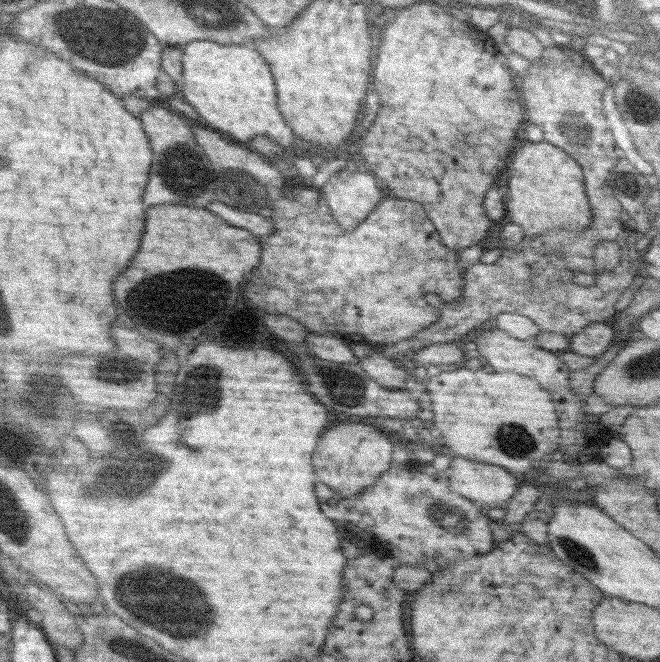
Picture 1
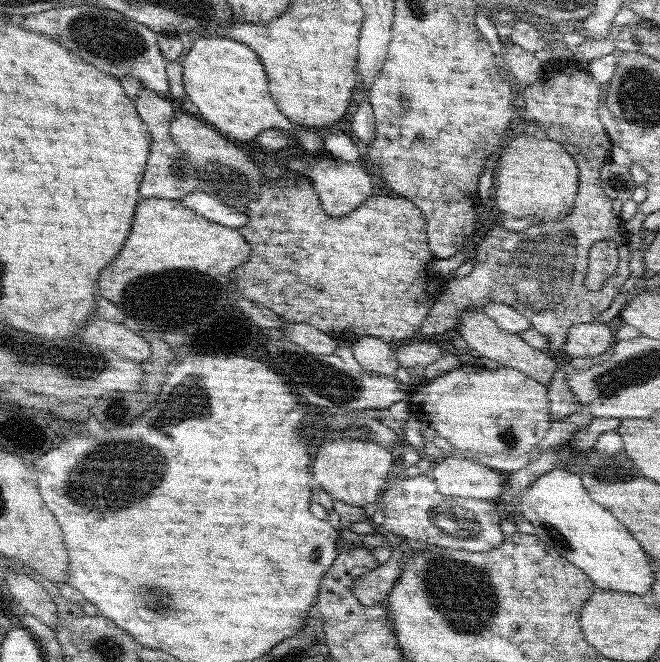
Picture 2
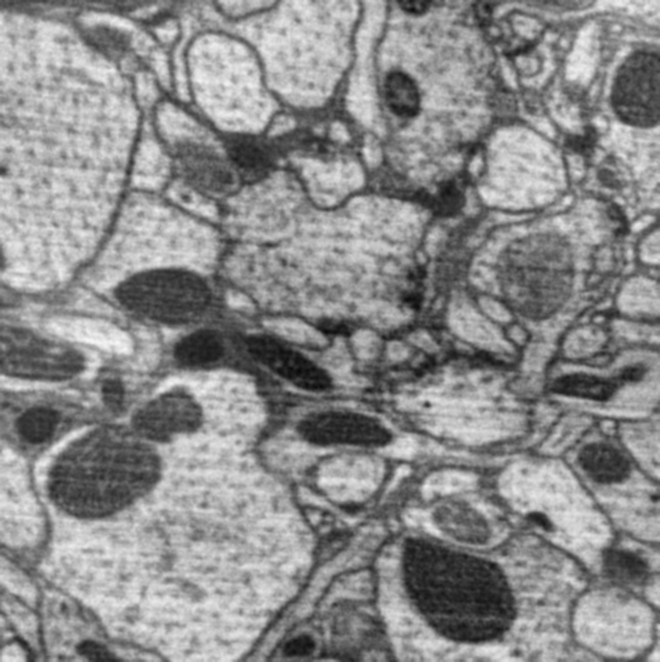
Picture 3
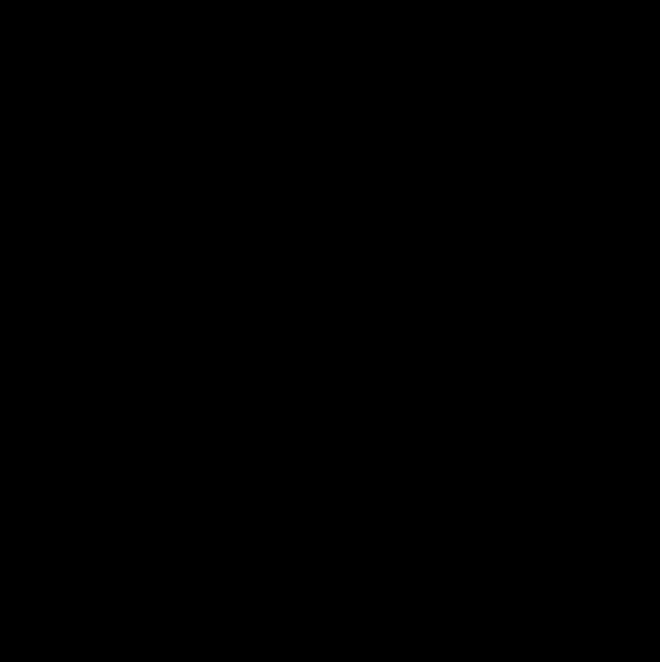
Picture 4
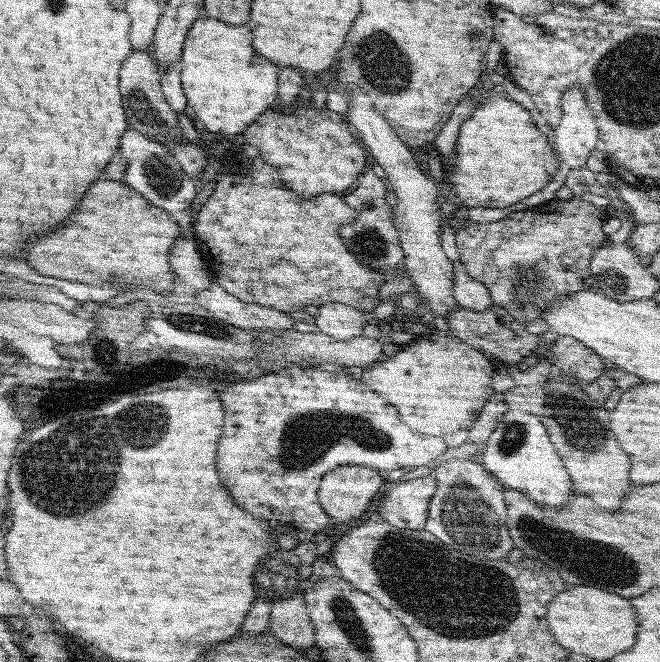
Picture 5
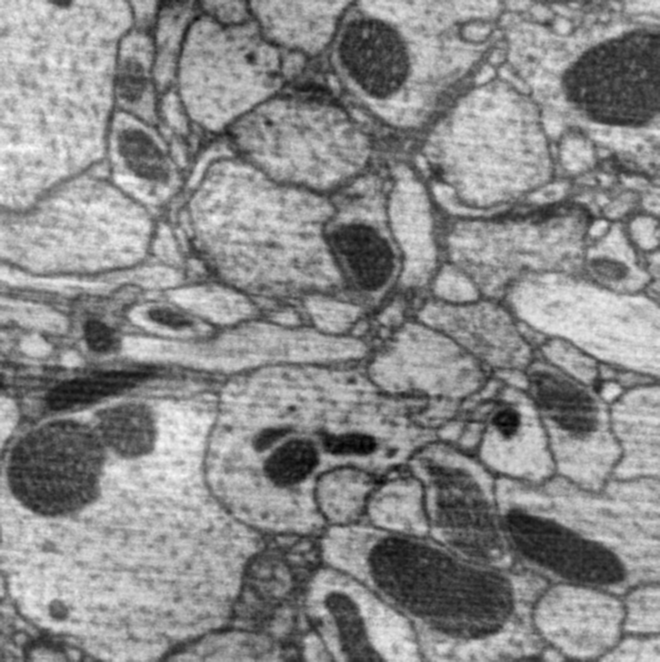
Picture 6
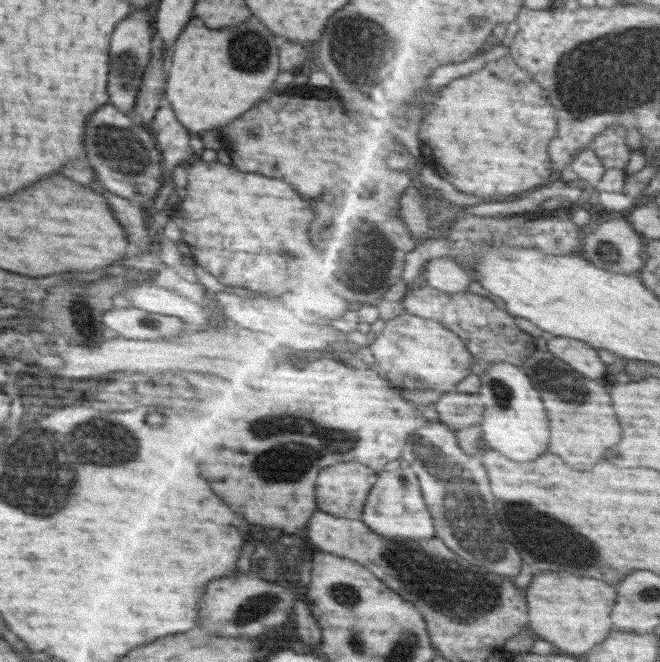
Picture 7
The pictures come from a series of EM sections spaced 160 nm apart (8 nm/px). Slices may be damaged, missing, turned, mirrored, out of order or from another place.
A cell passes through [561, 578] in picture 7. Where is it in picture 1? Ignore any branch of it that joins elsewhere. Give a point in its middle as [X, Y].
[628, 628]

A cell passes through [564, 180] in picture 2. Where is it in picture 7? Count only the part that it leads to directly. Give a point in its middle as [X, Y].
[491, 133]

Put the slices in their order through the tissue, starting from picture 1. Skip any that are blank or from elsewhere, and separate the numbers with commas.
1, 2, 3, 5, 6, 7

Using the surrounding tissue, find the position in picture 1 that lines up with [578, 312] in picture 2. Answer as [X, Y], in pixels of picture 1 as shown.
[578, 312]

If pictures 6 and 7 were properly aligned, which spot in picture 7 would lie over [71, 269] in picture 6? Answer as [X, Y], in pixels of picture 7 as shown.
[67, 276]

